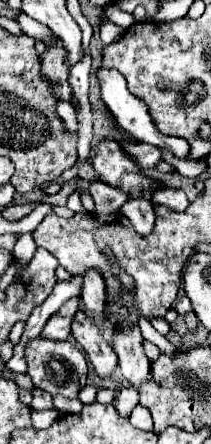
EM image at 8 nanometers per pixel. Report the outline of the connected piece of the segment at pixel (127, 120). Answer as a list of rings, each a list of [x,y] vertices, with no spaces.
[[[100,69],[98,71],[98,79],[100,79],[100,87],[102,87],[102,99],[108,105],[108,109],[112,111],[112,115],[116,117],[116,121],[118,121],[118,125],[122,129],[132,133],[138,141],[152,143],[152,145],[156,145],[160,149],[166,149],[166,151],[174,153],[174,157],[178,157],[178,159],[188,159],[188,155],[190,155],[188,141],[186,139],[178,139],[178,137],[168,137],[168,135],[156,131],[156,127],[152,123],[152,117],[148,113],[148,105],[144,105],[144,101],[140,101],[138,97],[134,97],[128,91],[124,77],[120,73],[116,73],[116,69]]]

